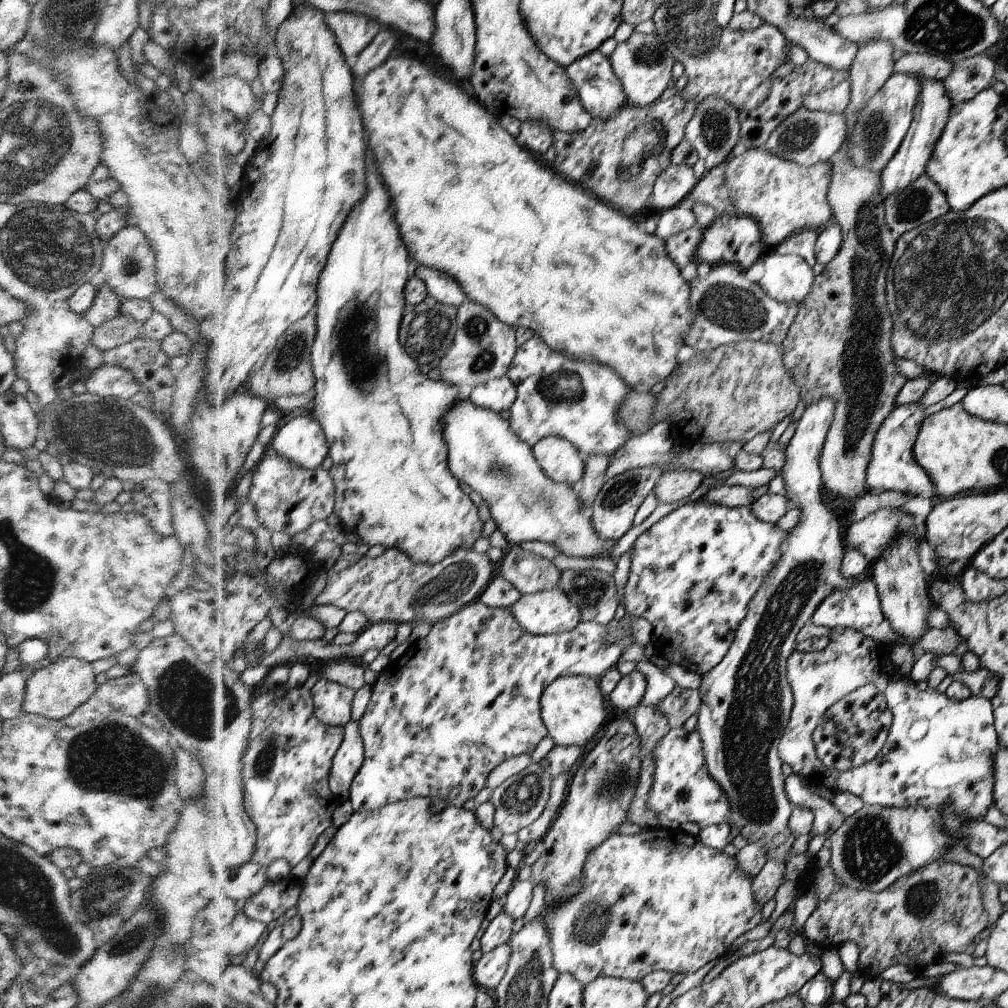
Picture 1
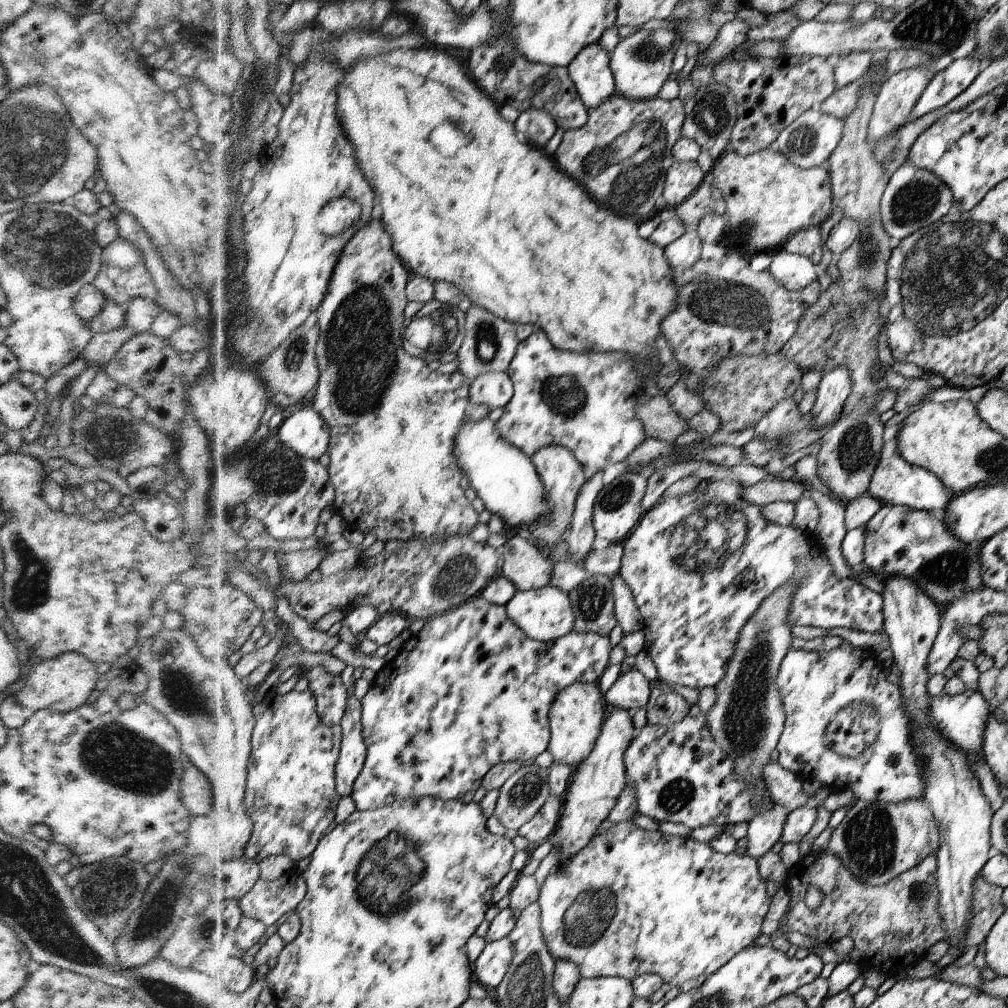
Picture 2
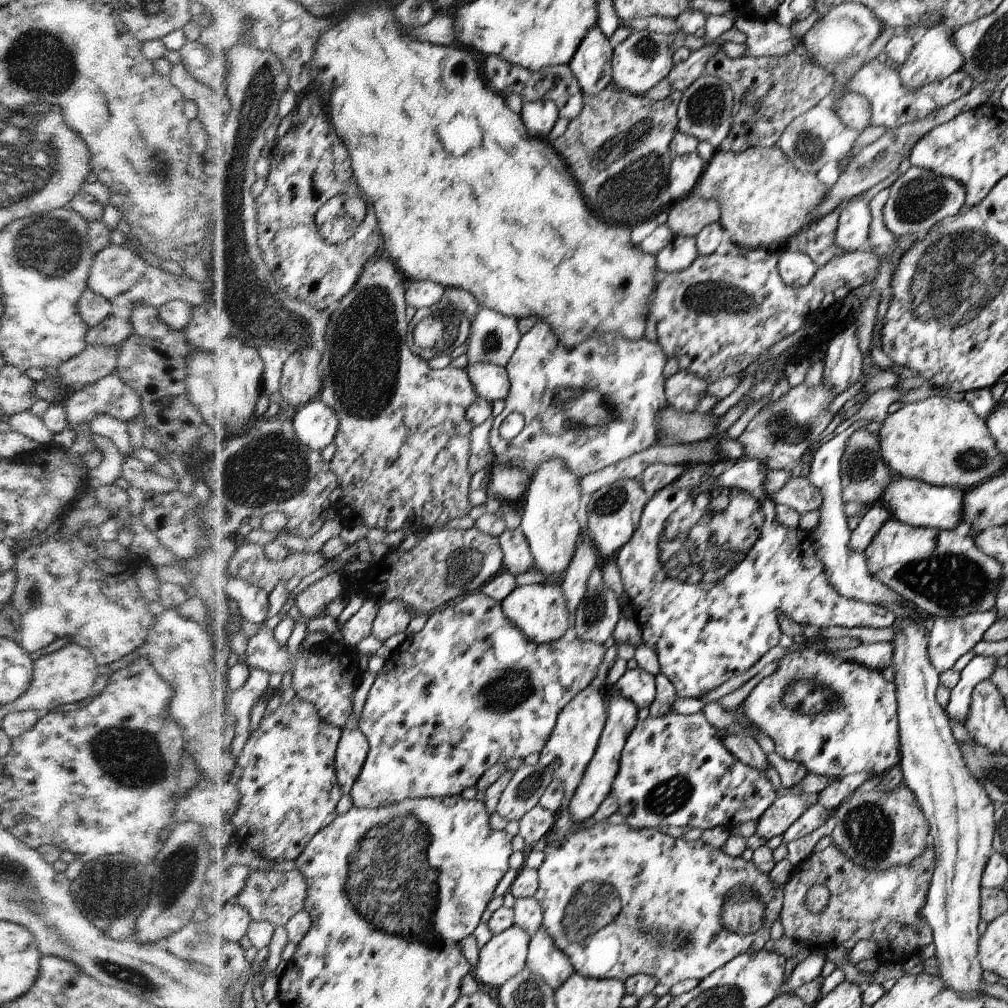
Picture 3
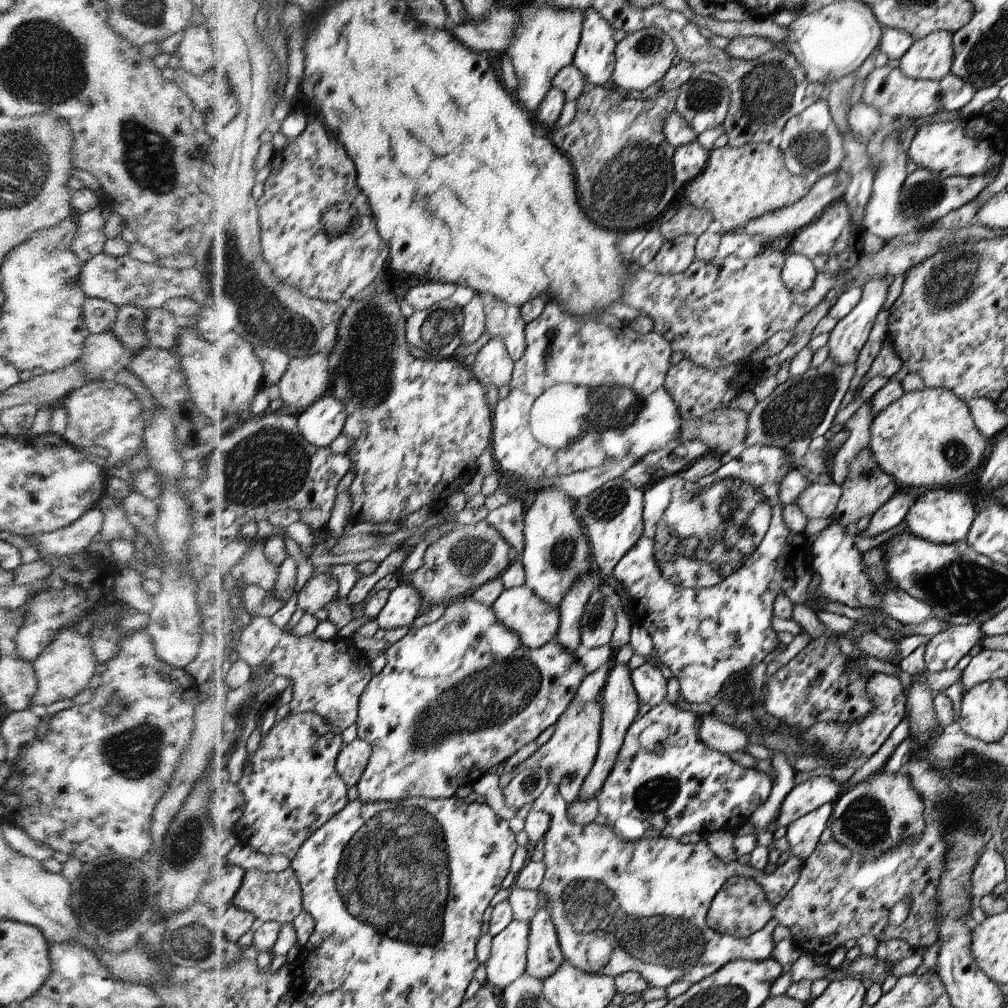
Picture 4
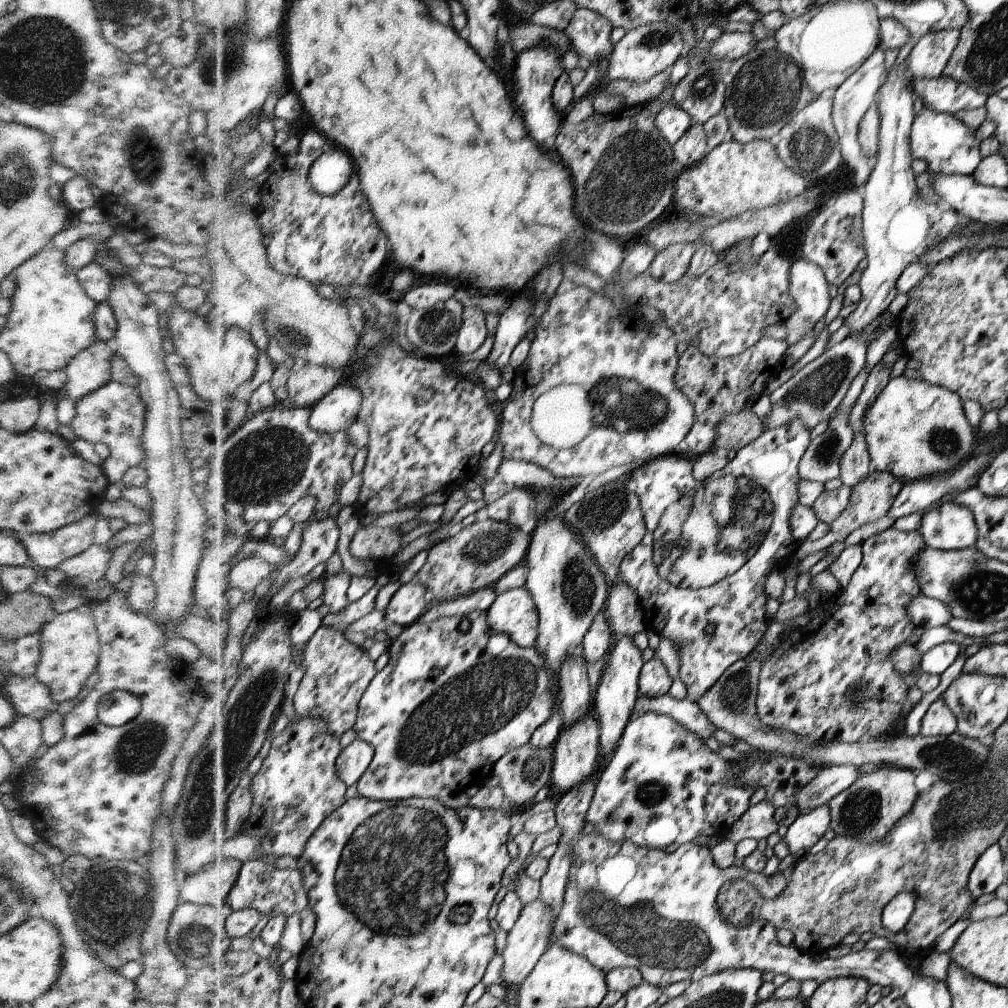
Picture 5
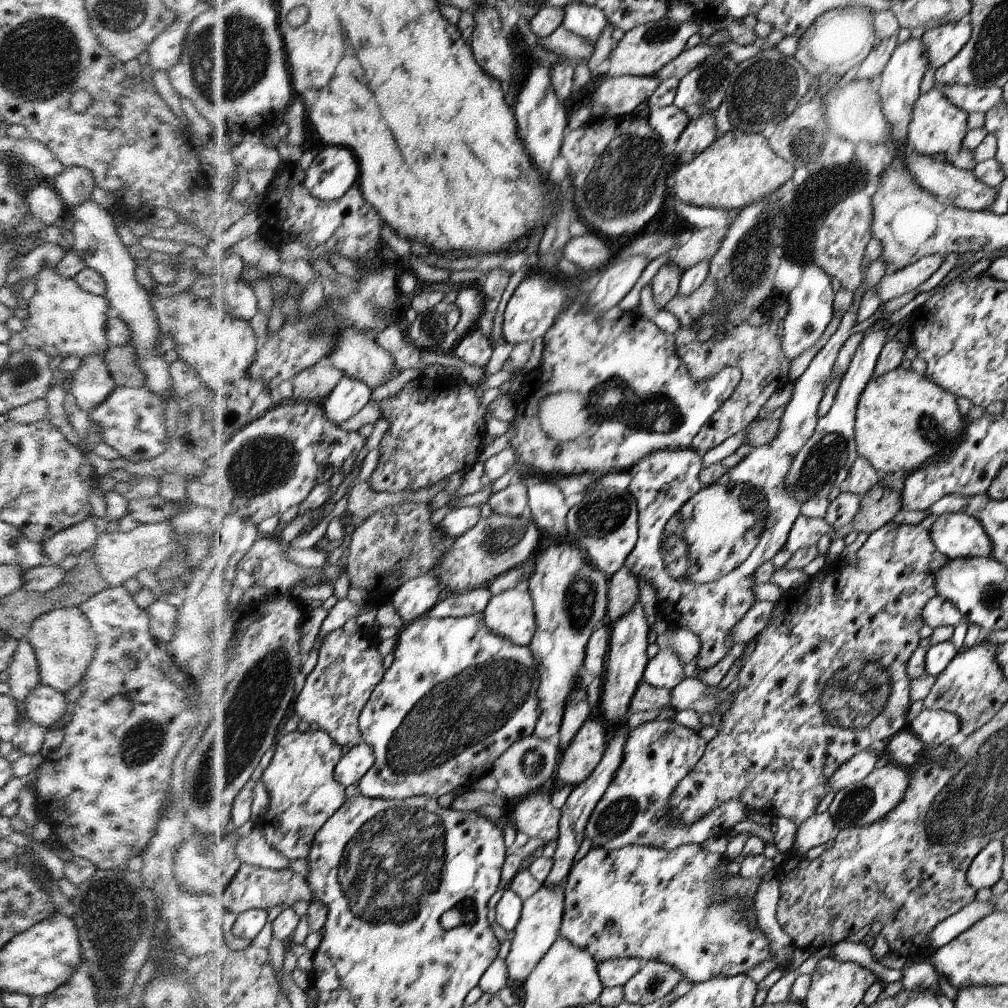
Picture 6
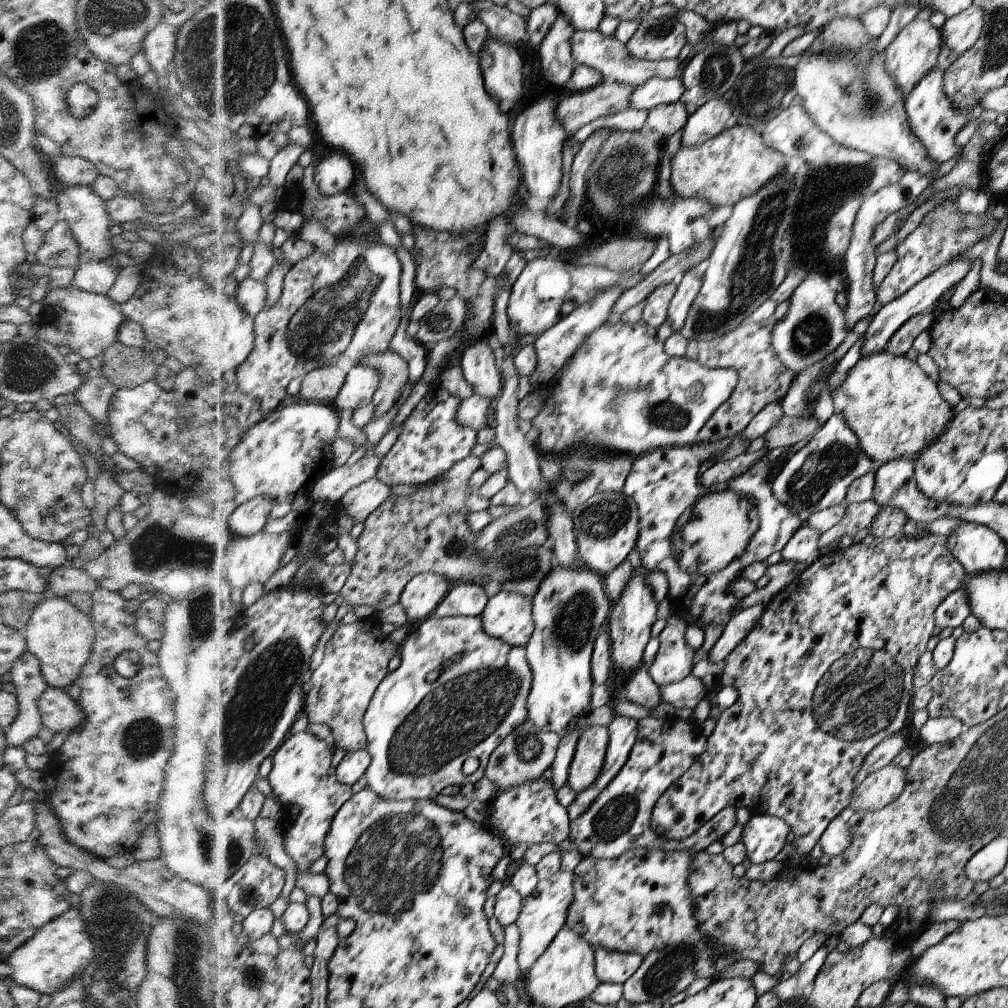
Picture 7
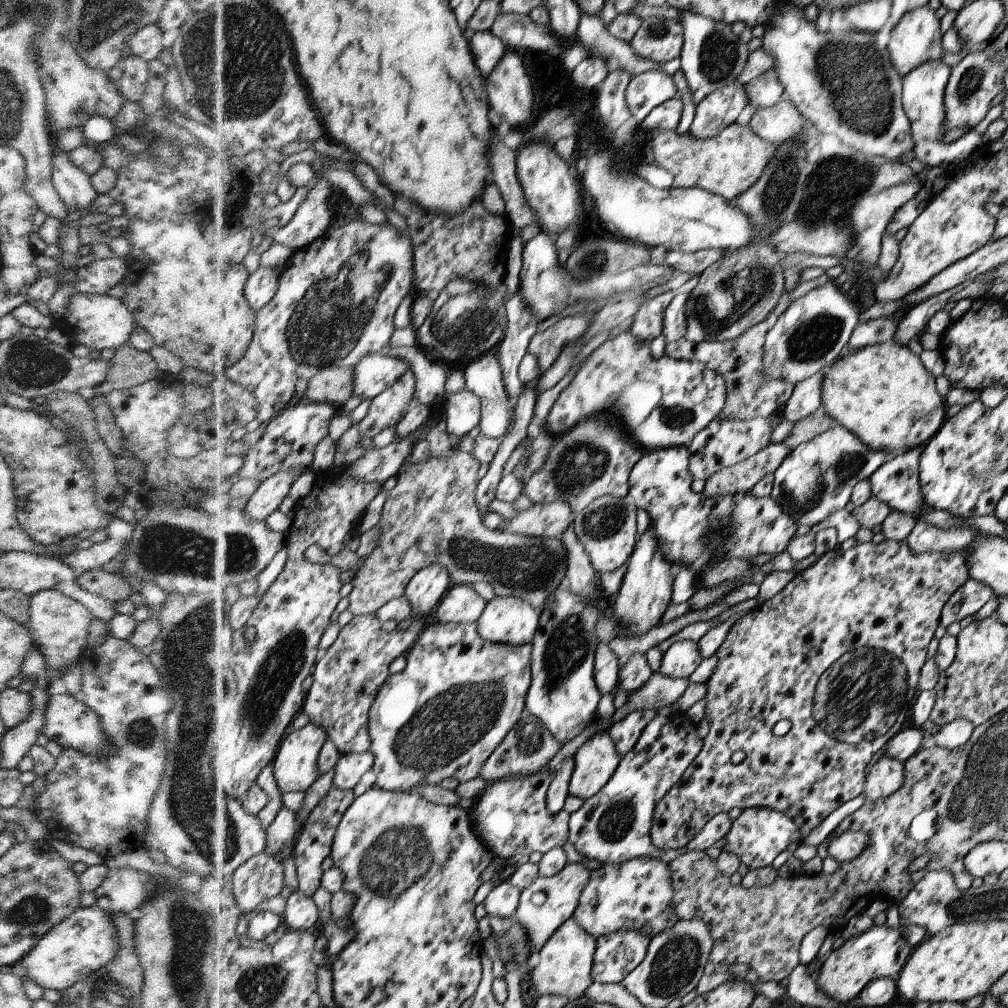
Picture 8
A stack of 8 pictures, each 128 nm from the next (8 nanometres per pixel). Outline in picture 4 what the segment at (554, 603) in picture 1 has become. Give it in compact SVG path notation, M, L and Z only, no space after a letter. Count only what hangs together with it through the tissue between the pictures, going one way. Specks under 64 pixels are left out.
M526 586L513 587L505 589L496 601L492 608L497 614L498 620L502 622L508 629L512 629L521 641L524 642L526 648L545 647L547 643L553 641L560 631L561 618L558 608L552 608L548 601L542 600L530 588Z

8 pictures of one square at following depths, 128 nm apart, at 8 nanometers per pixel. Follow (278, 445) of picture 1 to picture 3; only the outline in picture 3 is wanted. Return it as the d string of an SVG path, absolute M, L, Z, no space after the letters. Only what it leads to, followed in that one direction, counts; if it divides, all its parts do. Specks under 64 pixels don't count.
M320 398L293 418L298 438L313 450L326 451L338 438L342 420L338 410Z

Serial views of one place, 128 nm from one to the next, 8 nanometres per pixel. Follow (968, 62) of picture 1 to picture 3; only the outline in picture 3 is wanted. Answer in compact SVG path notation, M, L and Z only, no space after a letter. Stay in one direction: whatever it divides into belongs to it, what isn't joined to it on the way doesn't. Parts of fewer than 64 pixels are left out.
M870 60L864 64L858 72L848 80L849 91L859 93L870 101L871 124L873 126L884 126L887 128L898 127L907 123L916 122L926 118L928 114L948 107L948 104L960 100L966 92L970 92L973 80L966 72L958 70L948 78L930 82L926 87L918 88L917 91L906 90L900 81L898 67L893 65L881 65L877 60Z

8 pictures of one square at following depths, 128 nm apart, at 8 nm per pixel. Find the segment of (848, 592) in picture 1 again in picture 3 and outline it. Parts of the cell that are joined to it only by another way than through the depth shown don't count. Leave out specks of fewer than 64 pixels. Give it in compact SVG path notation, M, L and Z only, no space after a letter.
M742 458L731 464L717 477L708 476L700 486L691 489L689 492L682 488L676 488L674 484L658 490L654 495L649 496L648 505L641 516L640 526L637 528L633 539L621 550L617 556L617 568L626 590L626 595L630 600L630 607L634 611L636 623L640 626L643 642L656 652L660 673L664 674L672 686L674 686L677 696L688 700L700 700L703 695L711 690L715 690L724 682L730 680L732 676L739 676L746 670L752 668L771 648L777 646L782 636L780 618L786 614L793 618L794 622L800 625L810 624L816 628L826 629L830 626L844 628L872 627L888 628L894 624L894 613L878 606L868 604L860 600L846 600L844 596L834 589L830 584L828 574L825 572L825 565L817 556L816 540L814 533L806 532L797 528L791 530L777 520L777 505L764 490L764 480L768 474L768 464L758 458Z

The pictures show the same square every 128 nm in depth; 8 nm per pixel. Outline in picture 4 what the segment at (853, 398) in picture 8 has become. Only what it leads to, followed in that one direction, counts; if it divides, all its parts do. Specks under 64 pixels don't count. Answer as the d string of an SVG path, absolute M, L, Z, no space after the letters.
M923 388L904 392L904 396L888 404L878 416L873 418L870 432L870 452L874 460L894 478L903 490L920 492L928 486L952 486L964 476L972 474L984 458L984 436L974 426L969 407L956 393L946 388Z

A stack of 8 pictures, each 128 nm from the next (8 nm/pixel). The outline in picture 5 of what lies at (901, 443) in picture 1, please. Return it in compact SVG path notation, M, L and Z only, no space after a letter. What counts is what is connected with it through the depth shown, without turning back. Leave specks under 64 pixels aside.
M952 501L928 509L918 531L926 547L937 550L976 548L978 542L978 526L972 510Z

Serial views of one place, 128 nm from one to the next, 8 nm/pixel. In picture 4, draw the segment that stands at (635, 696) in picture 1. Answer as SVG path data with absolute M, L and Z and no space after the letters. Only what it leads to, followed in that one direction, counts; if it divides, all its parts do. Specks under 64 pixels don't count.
M646 662L633 670L633 684L641 704L651 707L661 704L666 699L667 679L657 665Z

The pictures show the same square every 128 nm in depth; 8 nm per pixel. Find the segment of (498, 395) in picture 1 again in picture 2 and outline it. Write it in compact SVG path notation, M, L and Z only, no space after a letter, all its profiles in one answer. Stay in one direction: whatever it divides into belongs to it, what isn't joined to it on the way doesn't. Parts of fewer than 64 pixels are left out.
M484 372L471 382L470 404L488 404L490 411L503 408L514 395L512 380L507 372Z

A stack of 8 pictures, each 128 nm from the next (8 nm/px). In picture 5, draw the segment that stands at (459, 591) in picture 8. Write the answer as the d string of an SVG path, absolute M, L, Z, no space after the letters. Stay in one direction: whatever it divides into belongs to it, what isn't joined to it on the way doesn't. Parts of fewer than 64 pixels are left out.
M487 587L455 600L442 601L441 604L434 606L422 616L420 621L435 622L446 617L466 616L466 614L472 614L476 610L487 612L490 606L492 606L492 602L496 599L496 596L494 589Z

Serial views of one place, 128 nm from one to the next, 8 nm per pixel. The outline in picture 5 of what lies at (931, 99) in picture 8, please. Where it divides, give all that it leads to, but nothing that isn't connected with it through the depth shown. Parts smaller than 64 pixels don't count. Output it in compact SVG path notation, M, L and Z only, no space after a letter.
M924 107L913 123L912 158L928 162L930 172L972 175L984 159L980 154L980 142L976 143L974 136L973 131L955 114L936 112Z

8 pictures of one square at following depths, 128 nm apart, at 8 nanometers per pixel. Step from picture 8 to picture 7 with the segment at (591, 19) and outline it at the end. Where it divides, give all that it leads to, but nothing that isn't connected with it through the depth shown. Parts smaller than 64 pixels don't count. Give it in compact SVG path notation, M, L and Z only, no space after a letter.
M576 30L573 36L573 56L576 66L590 66L597 69L598 72L602 72L603 79L608 78L612 82L634 87L644 84L646 80L650 80L654 76L658 76L658 78L677 78L683 74L682 61L679 59L650 61L635 58L626 48L626 44L622 44L616 36L604 36L598 30Z

